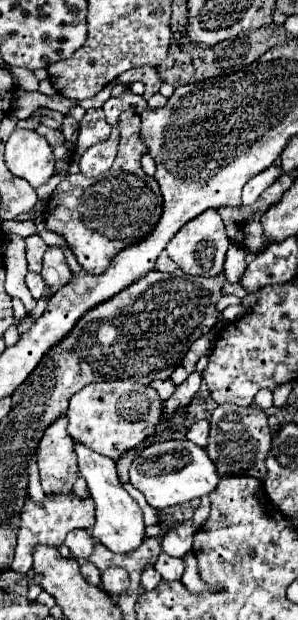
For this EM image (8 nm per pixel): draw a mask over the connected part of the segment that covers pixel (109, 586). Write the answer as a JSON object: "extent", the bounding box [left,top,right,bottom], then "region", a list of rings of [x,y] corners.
{"extent":[102,567,128,595],"region":[[[108,567],[102,573],[102,587],[110,595],[122,593],[128,587],[128,573],[122,567]]]}

